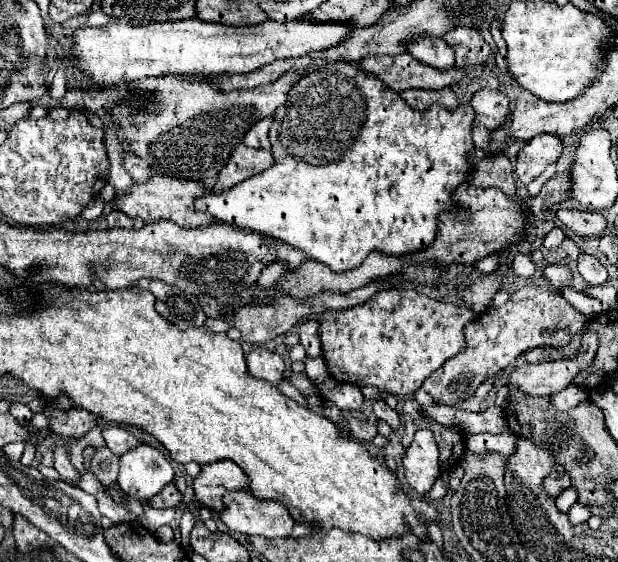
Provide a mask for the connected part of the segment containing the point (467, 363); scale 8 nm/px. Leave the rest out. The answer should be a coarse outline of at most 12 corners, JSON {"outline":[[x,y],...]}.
{"outline":[[524,287],[466,325],[466,351],[422,389],[472,397],[536,347],[564,347],[590,319],[562,295]]}

